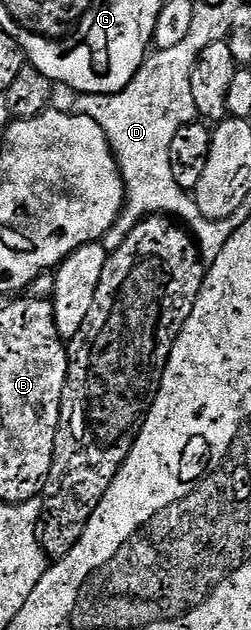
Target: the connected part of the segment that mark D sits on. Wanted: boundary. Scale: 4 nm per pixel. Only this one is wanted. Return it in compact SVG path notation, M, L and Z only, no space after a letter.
M201 23L194 24L187 39L183 39L183 43L175 47L157 49L152 55L146 57L135 79L131 79L131 83L127 83L123 91L115 94L91 93L84 98L84 116L95 119L95 123L99 123L113 149L113 155L121 169L121 180L125 183L128 204L142 209L142 214L145 215L161 215L161 205L165 205L165 214L168 209L177 209L173 217L179 219L182 213L185 213L180 220L186 226L204 226L206 219L199 211L196 200L186 190L182 189L177 193L180 189L179 183L175 183L175 175L171 175L171 139L175 139L175 135L183 126L194 124L198 116L195 98L191 95L191 71L195 67L197 56L203 51L205 45L210 44L210 41L211 36L209 37L208 31L201 26Z

